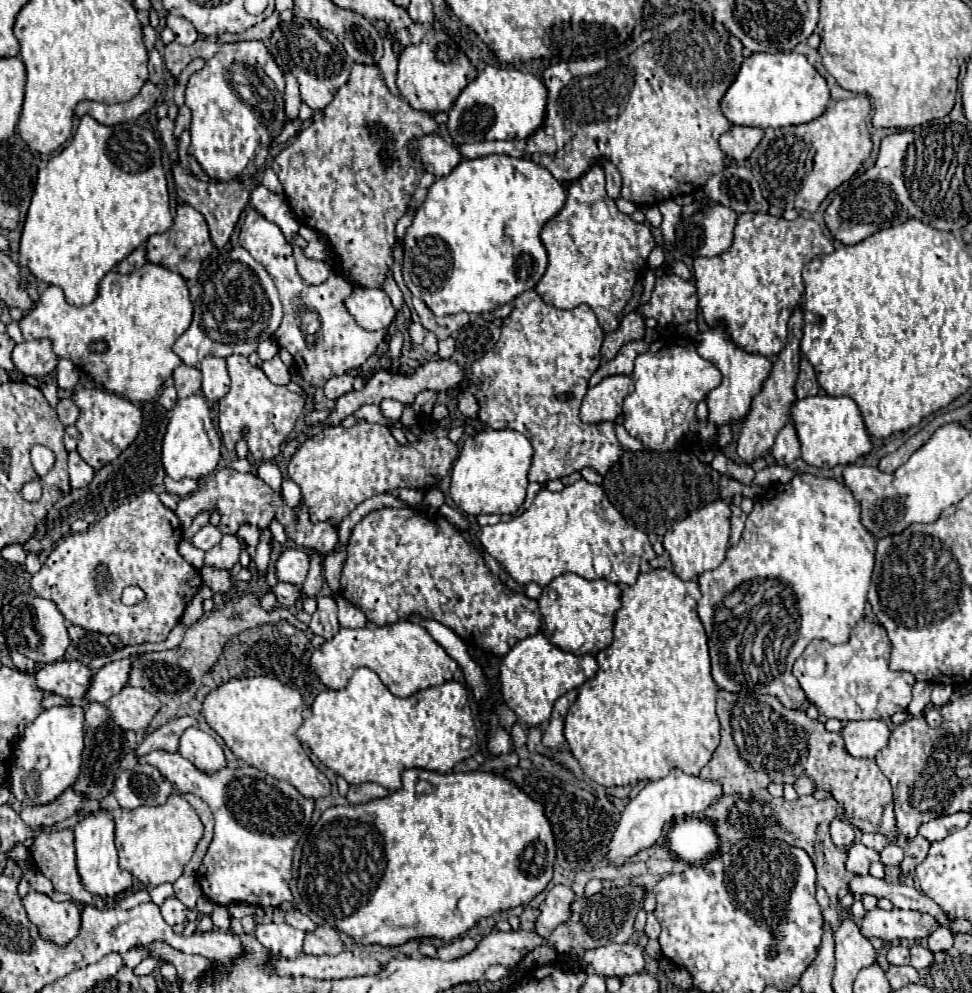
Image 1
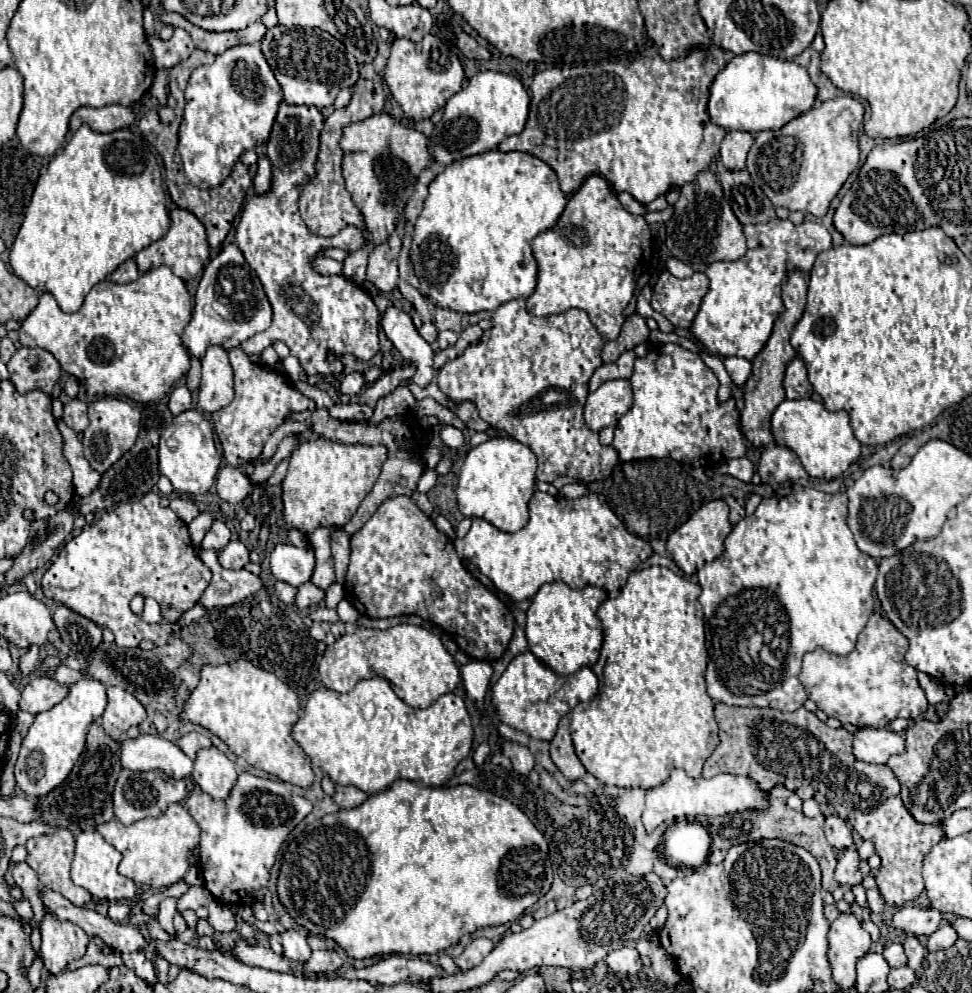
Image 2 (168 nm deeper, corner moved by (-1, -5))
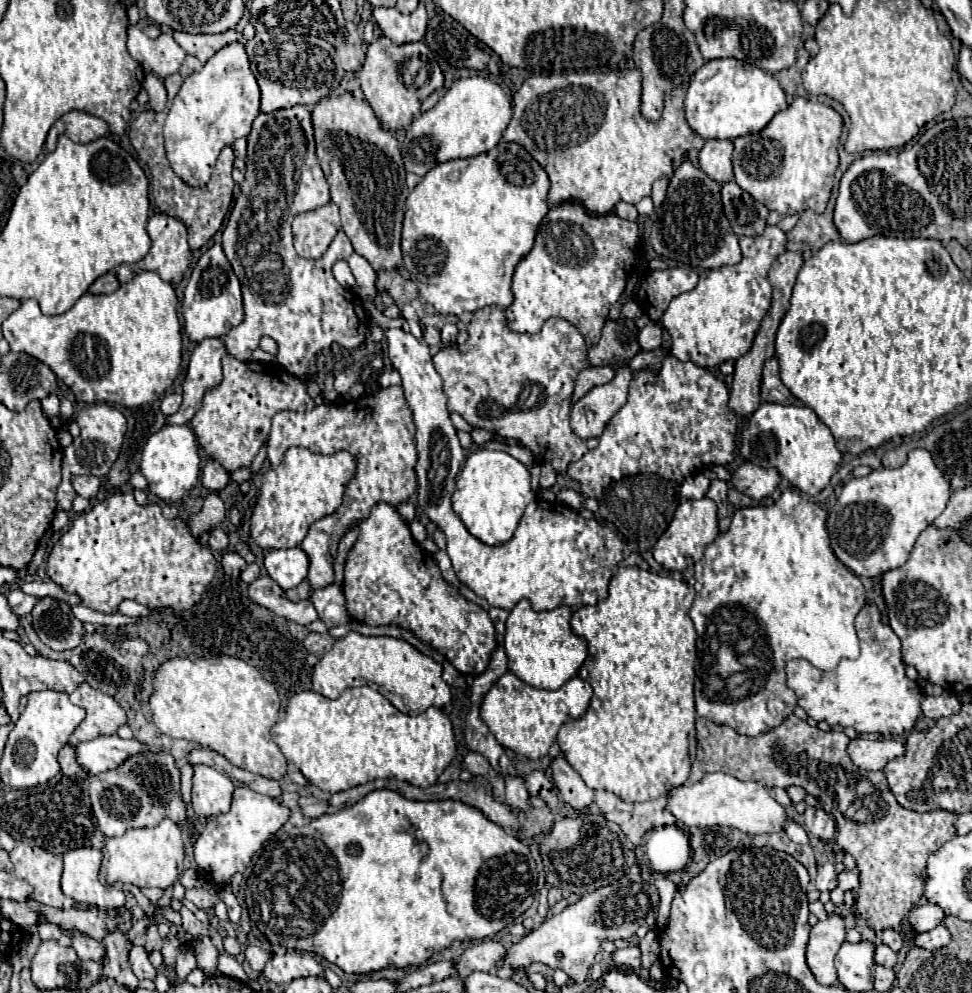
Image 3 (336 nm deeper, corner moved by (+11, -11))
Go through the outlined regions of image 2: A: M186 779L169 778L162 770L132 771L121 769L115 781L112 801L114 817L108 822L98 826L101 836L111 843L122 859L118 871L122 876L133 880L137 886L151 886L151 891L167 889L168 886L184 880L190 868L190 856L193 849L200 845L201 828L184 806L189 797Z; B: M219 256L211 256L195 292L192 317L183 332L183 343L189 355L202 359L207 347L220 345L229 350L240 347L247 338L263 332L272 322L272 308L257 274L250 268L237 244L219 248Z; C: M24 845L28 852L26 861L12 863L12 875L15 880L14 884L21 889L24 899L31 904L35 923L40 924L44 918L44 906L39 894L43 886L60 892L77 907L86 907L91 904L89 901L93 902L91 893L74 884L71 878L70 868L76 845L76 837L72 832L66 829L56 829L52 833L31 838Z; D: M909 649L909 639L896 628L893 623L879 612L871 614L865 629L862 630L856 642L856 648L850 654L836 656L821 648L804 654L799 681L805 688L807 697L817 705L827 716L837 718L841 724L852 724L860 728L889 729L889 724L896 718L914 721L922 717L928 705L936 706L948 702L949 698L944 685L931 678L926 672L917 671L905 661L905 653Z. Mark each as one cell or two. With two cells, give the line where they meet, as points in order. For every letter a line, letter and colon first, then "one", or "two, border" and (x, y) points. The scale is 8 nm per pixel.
A: two, border (182, 803), (172, 803), (162, 814), (143, 817), (128, 825), (114, 817)
B: one
C: two, border (26, 861), (35, 873), (43, 885)
D: two, border (918, 671), (917, 680), (924, 691), (928, 704)

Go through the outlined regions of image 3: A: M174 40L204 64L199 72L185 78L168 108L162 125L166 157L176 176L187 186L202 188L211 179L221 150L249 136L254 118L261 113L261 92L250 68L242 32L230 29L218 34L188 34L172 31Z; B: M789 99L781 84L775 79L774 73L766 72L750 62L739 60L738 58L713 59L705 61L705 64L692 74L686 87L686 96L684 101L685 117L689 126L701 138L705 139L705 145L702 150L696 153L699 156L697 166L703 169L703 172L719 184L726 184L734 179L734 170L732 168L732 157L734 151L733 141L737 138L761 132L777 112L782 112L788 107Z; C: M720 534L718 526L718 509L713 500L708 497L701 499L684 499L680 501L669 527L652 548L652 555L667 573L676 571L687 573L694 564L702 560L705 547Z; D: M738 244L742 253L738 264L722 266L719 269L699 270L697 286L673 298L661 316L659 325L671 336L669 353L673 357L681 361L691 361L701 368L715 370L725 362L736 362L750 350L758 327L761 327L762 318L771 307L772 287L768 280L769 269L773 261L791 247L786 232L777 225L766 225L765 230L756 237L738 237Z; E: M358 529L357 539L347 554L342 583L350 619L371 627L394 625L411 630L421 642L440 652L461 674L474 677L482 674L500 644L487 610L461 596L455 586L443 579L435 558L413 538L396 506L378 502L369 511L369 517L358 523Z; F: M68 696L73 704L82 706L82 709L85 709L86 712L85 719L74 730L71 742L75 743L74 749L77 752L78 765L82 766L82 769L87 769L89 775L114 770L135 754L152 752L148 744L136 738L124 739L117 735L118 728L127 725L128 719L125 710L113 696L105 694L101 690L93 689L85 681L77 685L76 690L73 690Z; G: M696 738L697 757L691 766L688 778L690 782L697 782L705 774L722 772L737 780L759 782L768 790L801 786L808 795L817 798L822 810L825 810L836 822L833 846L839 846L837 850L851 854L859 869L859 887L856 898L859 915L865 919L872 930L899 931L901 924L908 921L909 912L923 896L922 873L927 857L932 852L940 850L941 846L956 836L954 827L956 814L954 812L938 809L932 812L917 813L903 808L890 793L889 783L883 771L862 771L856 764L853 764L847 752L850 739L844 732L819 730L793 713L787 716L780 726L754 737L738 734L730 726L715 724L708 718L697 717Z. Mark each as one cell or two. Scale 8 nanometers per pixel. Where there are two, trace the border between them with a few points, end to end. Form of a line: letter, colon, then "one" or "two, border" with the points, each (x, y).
A: two, border (242, 41), (233, 41), (221, 47), (204, 65)
B: two, border (705, 141), (711, 138), (725, 138), (732, 141)
C: one
D: one
E: one
F: two, border (116, 733), (101, 735), (90, 740), (75, 743)
G: one

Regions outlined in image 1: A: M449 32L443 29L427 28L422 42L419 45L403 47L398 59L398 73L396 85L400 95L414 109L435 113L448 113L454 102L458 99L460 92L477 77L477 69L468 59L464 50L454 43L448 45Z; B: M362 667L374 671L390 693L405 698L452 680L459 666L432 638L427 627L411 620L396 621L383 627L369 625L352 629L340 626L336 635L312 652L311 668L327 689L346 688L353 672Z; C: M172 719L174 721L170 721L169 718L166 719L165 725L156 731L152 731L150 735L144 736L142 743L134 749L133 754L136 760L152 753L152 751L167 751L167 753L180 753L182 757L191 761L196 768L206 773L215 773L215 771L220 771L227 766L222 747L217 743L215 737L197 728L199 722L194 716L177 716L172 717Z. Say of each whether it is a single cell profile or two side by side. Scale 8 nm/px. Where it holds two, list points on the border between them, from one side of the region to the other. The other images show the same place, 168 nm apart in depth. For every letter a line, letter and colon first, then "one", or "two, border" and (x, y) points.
A: one
B: one
C: two, border (196, 727), (188, 726), (179, 735), (177, 752)

